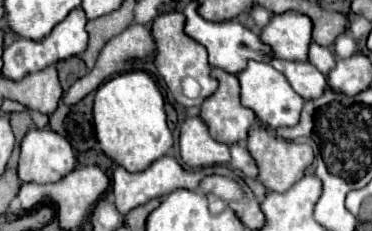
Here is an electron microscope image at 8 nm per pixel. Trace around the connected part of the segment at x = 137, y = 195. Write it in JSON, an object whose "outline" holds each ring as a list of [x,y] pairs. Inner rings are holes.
{"outline":[[[163,156],[159,160],[155,160],[147,170],[143,172],[137,172],[137,174],[131,174],[127,172],[125,168],[117,166],[113,170],[113,176],[111,176],[111,190],[113,190],[113,196],[115,196],[115,206],[121,214],[127,214],[129,210],[149,202],[153,198],[153,194],[157,194],[157,198],[177,190],[177,188],[189,188],[189,190],[197,190],[197,184],[201,184],[201,180],[205,176],[213,174],[211,168],[203,168],[203,170],[183,170],[183,166],[173,158],[173,156]]]}

